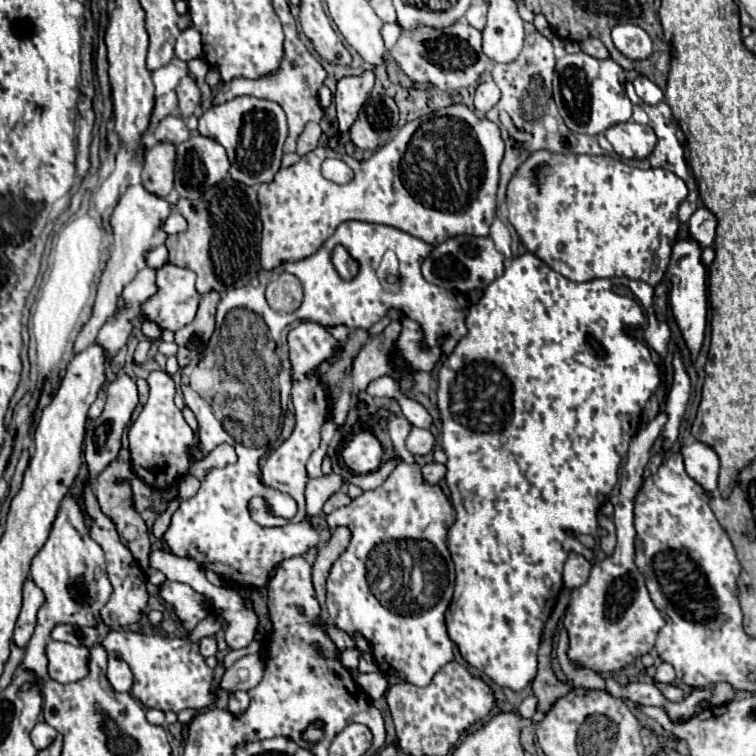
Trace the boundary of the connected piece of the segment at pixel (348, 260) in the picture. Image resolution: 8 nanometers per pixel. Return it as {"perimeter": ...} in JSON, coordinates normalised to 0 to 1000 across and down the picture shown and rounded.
{"perimeter":[[[444,327],[444,329],[442,329],[439,345],[442,345],[444,358],[447,358],[455,369],[466,369],[466,366],[471,364],[471,358],[474,358],[474,348],[471,348],[452,327]]]}

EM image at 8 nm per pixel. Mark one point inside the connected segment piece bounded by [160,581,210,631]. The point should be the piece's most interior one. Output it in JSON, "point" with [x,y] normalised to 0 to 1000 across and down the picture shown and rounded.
{"point":[247,798]}

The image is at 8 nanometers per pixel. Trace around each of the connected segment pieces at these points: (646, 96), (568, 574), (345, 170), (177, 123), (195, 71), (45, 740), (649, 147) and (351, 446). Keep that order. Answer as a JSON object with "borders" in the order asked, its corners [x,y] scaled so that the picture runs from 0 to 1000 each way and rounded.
{"borders":[[[[841,102],[841,104],[836,107],[836,112],[839,112],[839,118],[841,118],[841,126],[844,126],[852,136],[857,136],[857,139],[868,139],[870,134],[878,131],[876,118],[873,118],[870,112],[865,112],[857,102]]],[[[754,731],[746,745],[746,774],[751,779],[767,776],[778,769],[778,763],[780,763],[780,745],[770,734]]],[[[431,210],[426,216],[426,231],[439,241],[459,243],[468,229],[452,210]]],[[[217,155],[206,173],[204,173],[204,181],[206,187],[214,187],[214,189],[228,189],[228,192],[235,192],[235,189],[243,189],[249,187],[251,181],[251,173],[249,168],[243,165],[243,160],[238,155]]],[[[254,78],[254,81],[249,81],[249,91],[259,102],[259,107],[267,107],[275,97],[275,83],[270,78]]],[[[53,954],[53,956],[48,956],[45,964],[40,967],[40,978],[42,978],[45,988],[48,988],[50,993],[56,993],[56,991],[61,991],[63,985],[69,985],[69,980],[74,978],[74,964],[66,962],[63,956]]],[[[836,157],[807,168],[802,173],[802,184],[825,210],[854,210],[868,194],[868,179],[862,168],[844,165]]],[[[479,567],[466,575],[452,594],[455,615],[463,618],[466,626],[492,626],[505,612],[505,589],[492,567]]]]}

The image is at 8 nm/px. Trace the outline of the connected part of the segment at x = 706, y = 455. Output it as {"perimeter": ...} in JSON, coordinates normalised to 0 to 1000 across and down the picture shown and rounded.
{"perimeter":[[[918,583],[915,589],[905,589],[899,594],[907,615],[907,626],[926,639],[934,649],[947,649],[947,636],[950,636],[950,620],[952,620],[952,607],[947,597],[926,583]]]}

